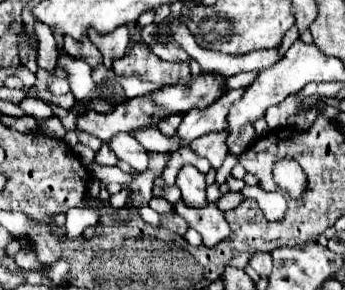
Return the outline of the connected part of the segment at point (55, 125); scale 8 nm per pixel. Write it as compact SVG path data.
M53 116L50 119L38 121L37 127L39 130L43 129L46 135L59 140L63 139L66 134L66 129L62 125L58 117Z

